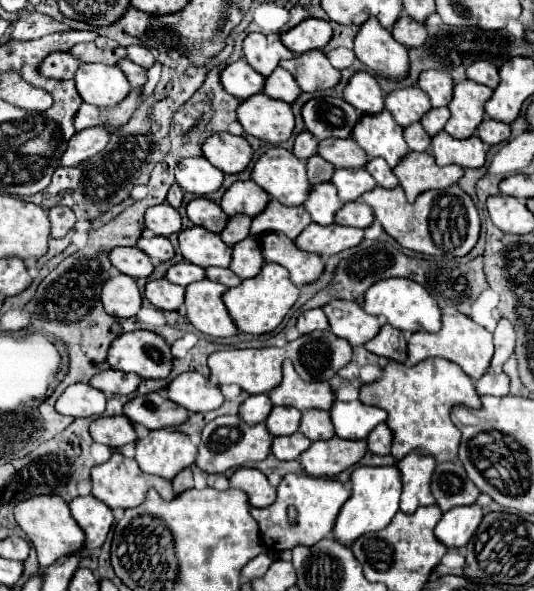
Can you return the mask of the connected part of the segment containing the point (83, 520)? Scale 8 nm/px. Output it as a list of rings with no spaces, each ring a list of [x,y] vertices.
[[[86,495],[86,497],[76,497],[70,503],[70,513],[72,513],[74,521],[86,533],[86,553],[82,553],[82,555],[90,555],[94,549],[102,547],[102,543],[106,541],[106,535],[114,523],[112,509],[106,503],[98,501],[96,497]]]

